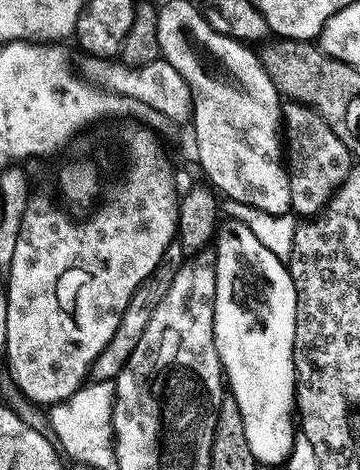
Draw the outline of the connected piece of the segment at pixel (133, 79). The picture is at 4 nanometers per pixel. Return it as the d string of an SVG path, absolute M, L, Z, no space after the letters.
M81 54L78 57L78 60L77 57L75 60L75 68L85 83L113 95L136 98L138 101L150 105L152 109L165 114L175 126L190 123L193 114L191 90L188 82L183 78L183 74L179 74L179 70L175 70L175 66L171 66L171 62L160 59L155 62L147 62L147 66L131 66L121 63L120 59L108 56Z

